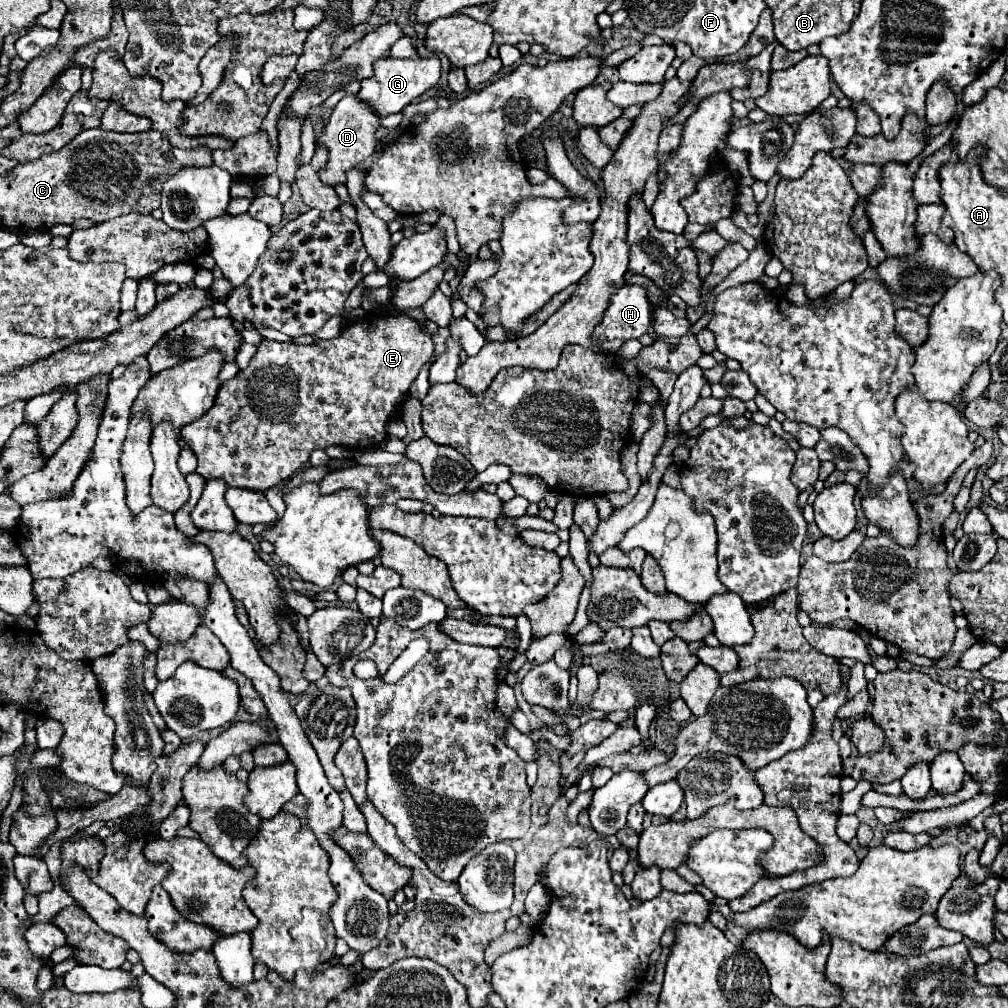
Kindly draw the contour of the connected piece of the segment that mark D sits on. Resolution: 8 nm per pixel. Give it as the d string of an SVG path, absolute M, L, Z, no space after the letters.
M354 94L344 96L344 98L336 104L336 108L334 108L334 112L332 112L328 124L324 126L322 136L316 138L316 144L322 144L322 146L326 146L326 148L330 150L328 164L326 164L326 166L322 168L322 172L320 172L322 182L326 182L326 184L330 184L330 186L336 186L336 184L340 184L340 182L346 182L346 172L348 172L350 168L360 166L360 164L366 160L366 156L372 154L374 144L376 144L374 132L376 132L378 128L380 128L380 118L378 118L364 102L360 102Z

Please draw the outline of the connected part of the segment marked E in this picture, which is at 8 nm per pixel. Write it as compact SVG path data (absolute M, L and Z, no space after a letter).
M406 314L370 318L370 326L346 324L338 338L310 346L262 340L250 366L220 386L214 406L182 428L182 440L194 450L198 458L196 472L206 480L222 478L228 486L264 492L302 470L316 448L346 446L366 450L380 446L386 438L386 422L408 398L410 384L432 352L430 334Z

